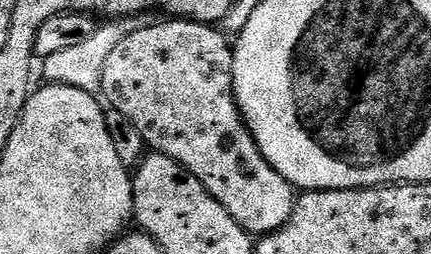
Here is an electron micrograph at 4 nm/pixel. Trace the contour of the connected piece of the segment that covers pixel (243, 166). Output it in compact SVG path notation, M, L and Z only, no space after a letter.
M159 20L153 26L133 32L133 36L125 36L125 40L117 44L105 64L101 94L110 109L133 120L133 128L141 132L154 153L169 156L181 164L181 168L197 176L209 196L213 196L243 230L252 236L262 236L286 226L295 211L297 191L261 156L243 122L235 102L234 55L228 35L214 25L190 20Z

